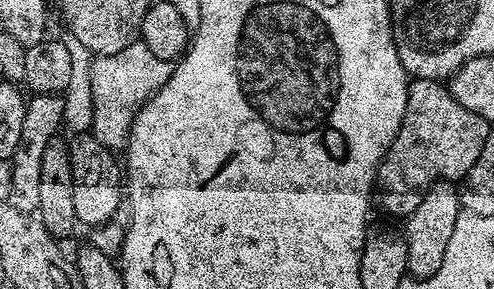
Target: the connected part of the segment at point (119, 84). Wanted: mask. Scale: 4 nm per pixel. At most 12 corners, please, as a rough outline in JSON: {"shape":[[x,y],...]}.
{"shape":[[168,59],[92,60],[91,135],[126,146],[137,108],[165,83]]}

